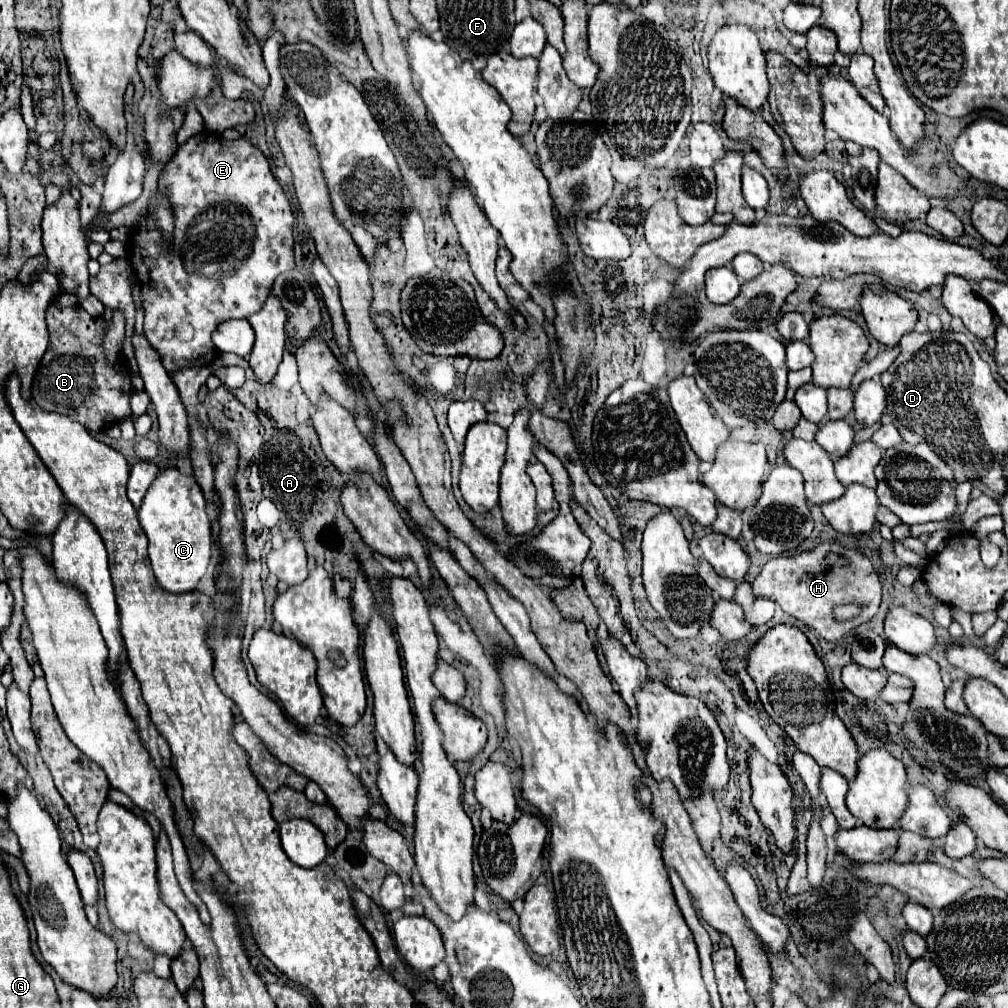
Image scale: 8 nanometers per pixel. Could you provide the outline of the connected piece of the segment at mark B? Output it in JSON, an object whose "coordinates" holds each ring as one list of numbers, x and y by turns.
{"coordinates":[[55,308,47,310,49,348,37,368,31,396,47,412,67,414,75,422,83,424,91,432,103,430,103,426,117,424,125,416,131,416,129,398,133,394,129,372,119,362,121,356,121,334,125,330,121,314,113,314,113,322,107,328,105,342,101,344,101,330,105,328,103,318,91,318,85,310]]}

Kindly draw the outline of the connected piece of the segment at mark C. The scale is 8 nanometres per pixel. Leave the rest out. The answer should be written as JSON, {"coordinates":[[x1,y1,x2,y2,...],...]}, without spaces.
{"coordinates":[[167,468,163,470,151,488,147,490,143,504,139,508,139,522,149,538,149,560,151,568,155,572,155,578,159,586,171,594,183,594,197,590,199,580,205,576,209,560,211,560,211,548,213,548,213,538,211,538,211,524,205,514,205,498,203,492,195,480,195,476,183,474,177,468]]}

